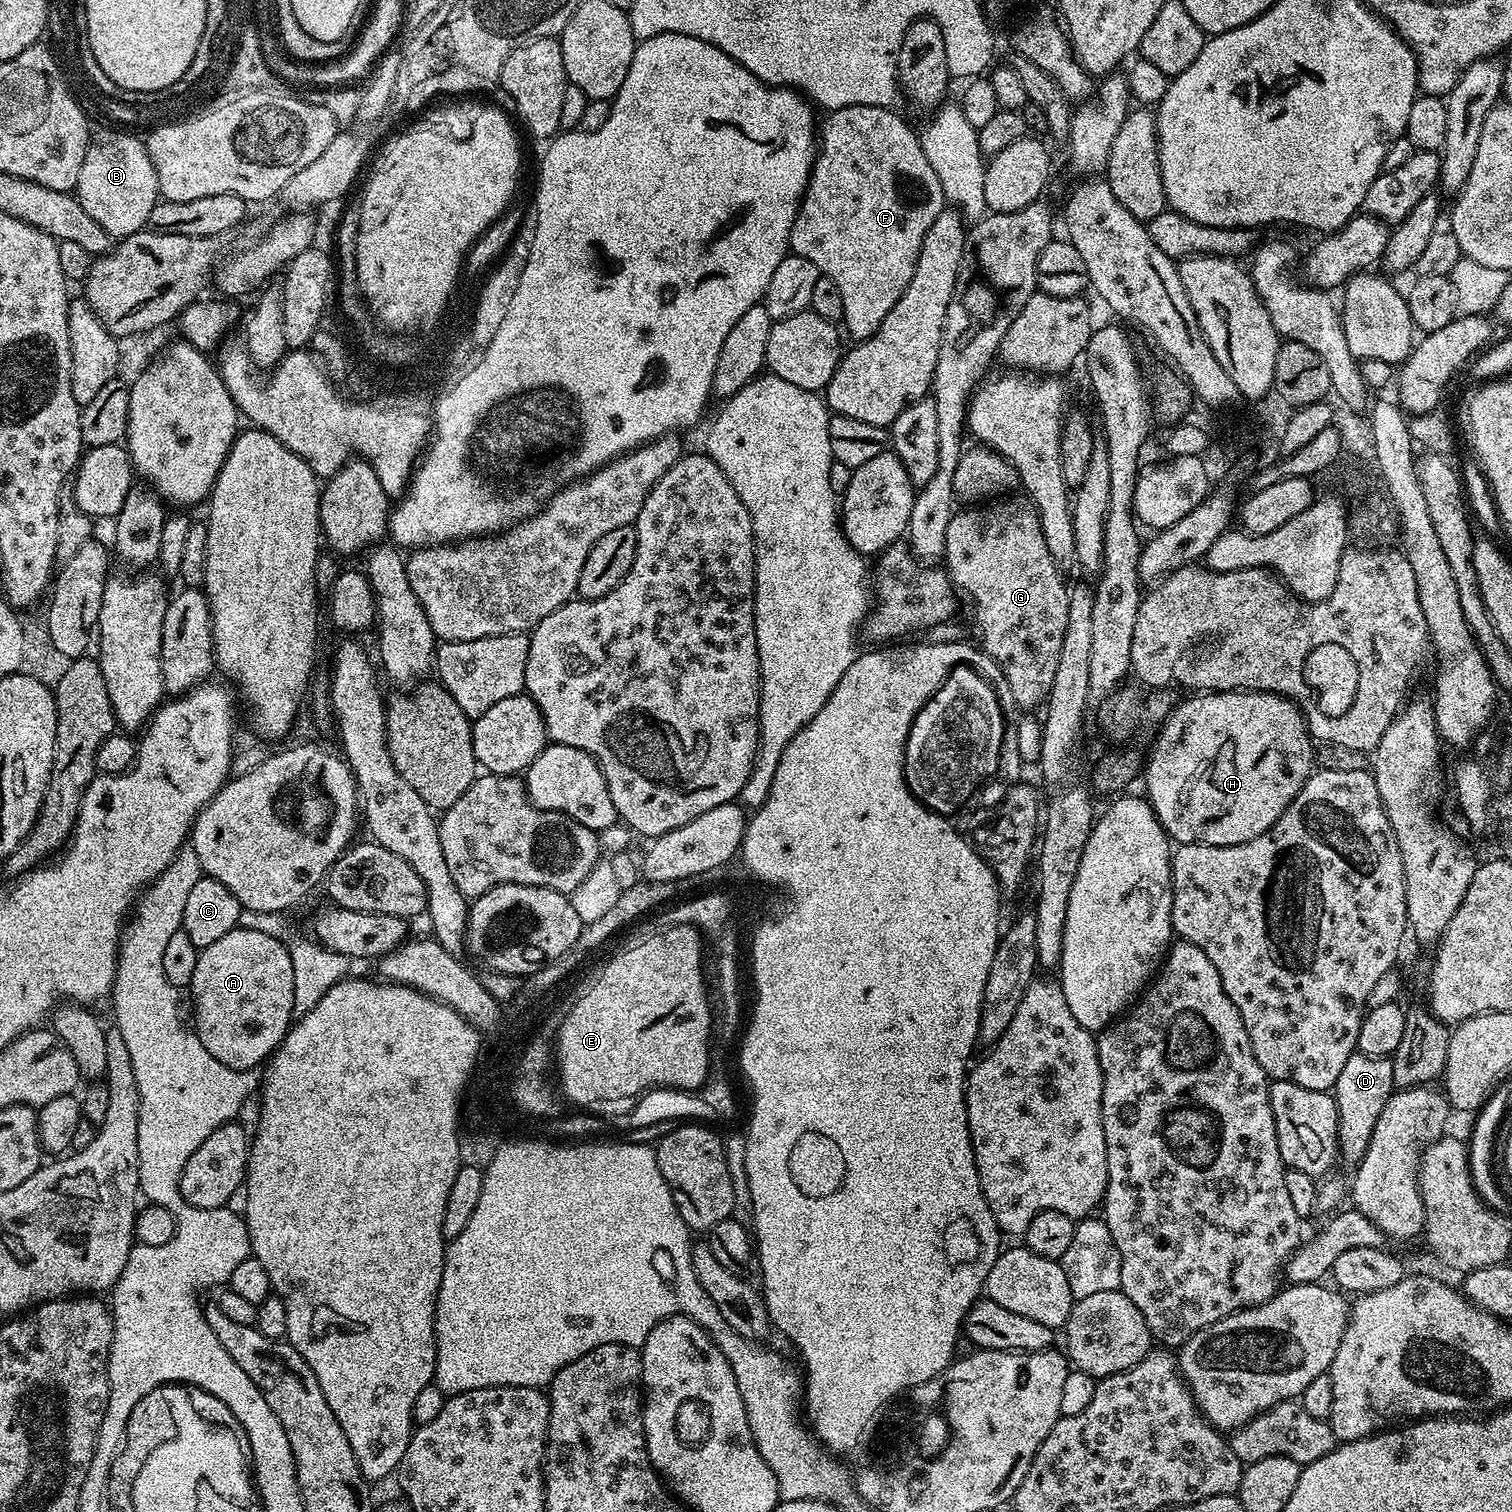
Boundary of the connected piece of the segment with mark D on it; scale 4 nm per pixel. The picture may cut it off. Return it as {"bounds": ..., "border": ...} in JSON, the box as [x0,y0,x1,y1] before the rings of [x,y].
{"bounds":[1334,1051,1395,1166],"border":[[[1355,1051],[1350,1058],[1346,1058],[1346,1066],[1342,1074],[1338,1074],[1334,1089],[1338,1122],[1336,1147],[1341,1161],[1356,1166],[1364,1159],[1370,1138],[1374,1134],[1374,1126],[1378,1126],[1378,1118],[1382,1118],[1382,1106],[1386,1106],[1395,1088],[1394,1066],[1389,1057]]]}

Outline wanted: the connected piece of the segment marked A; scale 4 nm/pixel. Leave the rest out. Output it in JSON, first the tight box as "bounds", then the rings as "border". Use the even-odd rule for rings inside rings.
{"bounds":[190,926,294,1072],"border":[[[237,926],[218,938],[218,942],[199,949],[198,966],[194,966],[194,978],[190,985],[192,1000],[196,1003],[196,1037],[222,1062],[239,1072],[248,1068],[260,1068],[276,1047],[284,1041],[294,1020],[294,968],[291,966],[289,945],[280,936],[271,936],[256,928]]]}

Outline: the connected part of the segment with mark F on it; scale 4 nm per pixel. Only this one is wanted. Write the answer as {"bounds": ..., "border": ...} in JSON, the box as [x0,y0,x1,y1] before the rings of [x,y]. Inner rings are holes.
{"bounds":[790,104,946,342],"border":[[[859,104],[834,108],[825,115],[828,117],[818,128],[816,161],[790,230],[791,251],[810,258],[820,273],[838,285],[844,307],[842,328],[856,342],[870,338],[874,330],[882,326],[882,318],[890,314],[894,302],[898,302],[906,286],[910,286],[922,250],[922,238],[926,238],[926,230],[934,226],[934,218],[946,207],[941,176],[934,174],[934,166],[920,144],[917,129],[912,129],[892,111],[891,107]]]}

